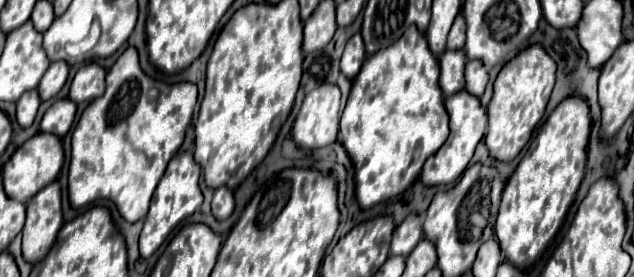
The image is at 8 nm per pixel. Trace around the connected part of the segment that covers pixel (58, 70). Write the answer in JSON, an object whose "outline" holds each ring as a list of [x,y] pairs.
{"outline":[[[56,61],[48,67],[48,71],[44,73],[44,79],[40,81],[40,87],[38,87],[38,93],[40,93],[40,99],[42,101],[48,101],[52,97],[58,95],[58,91],[64,87],[66,79],[68,79],[68,63],[64,61]]]}

